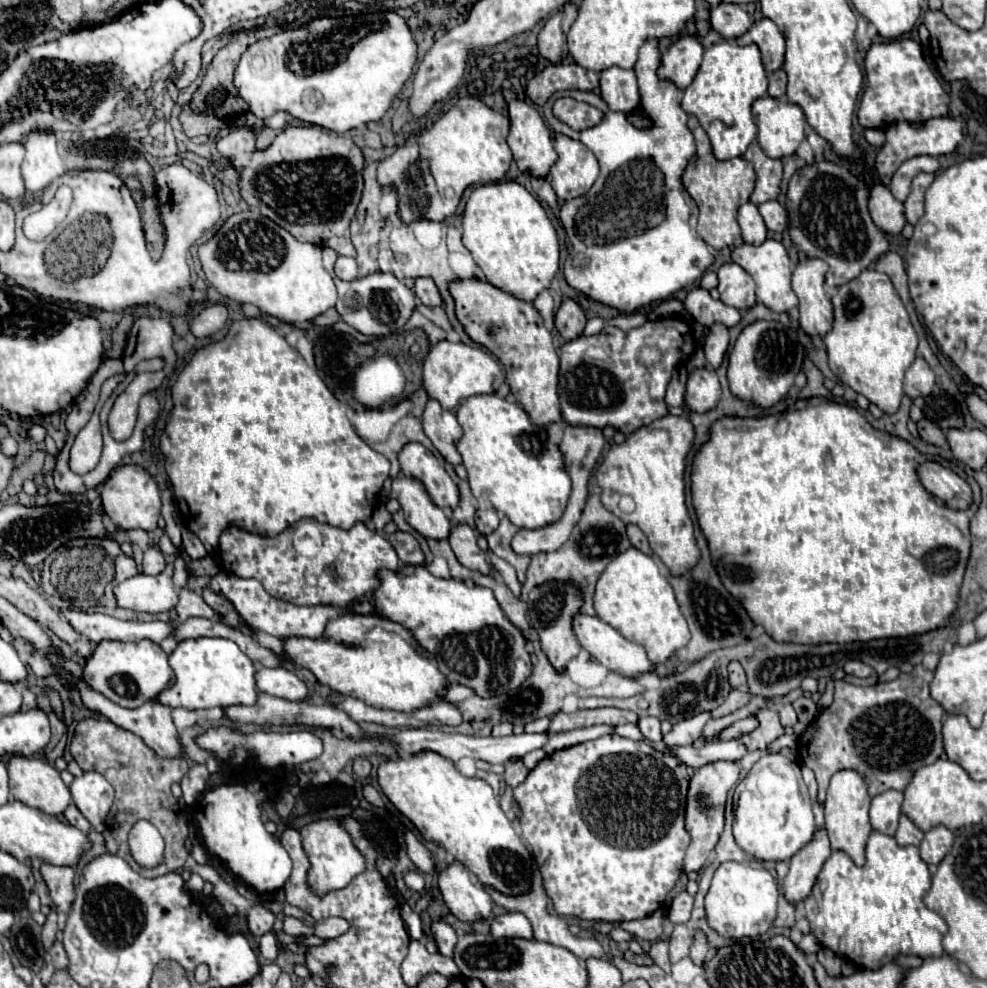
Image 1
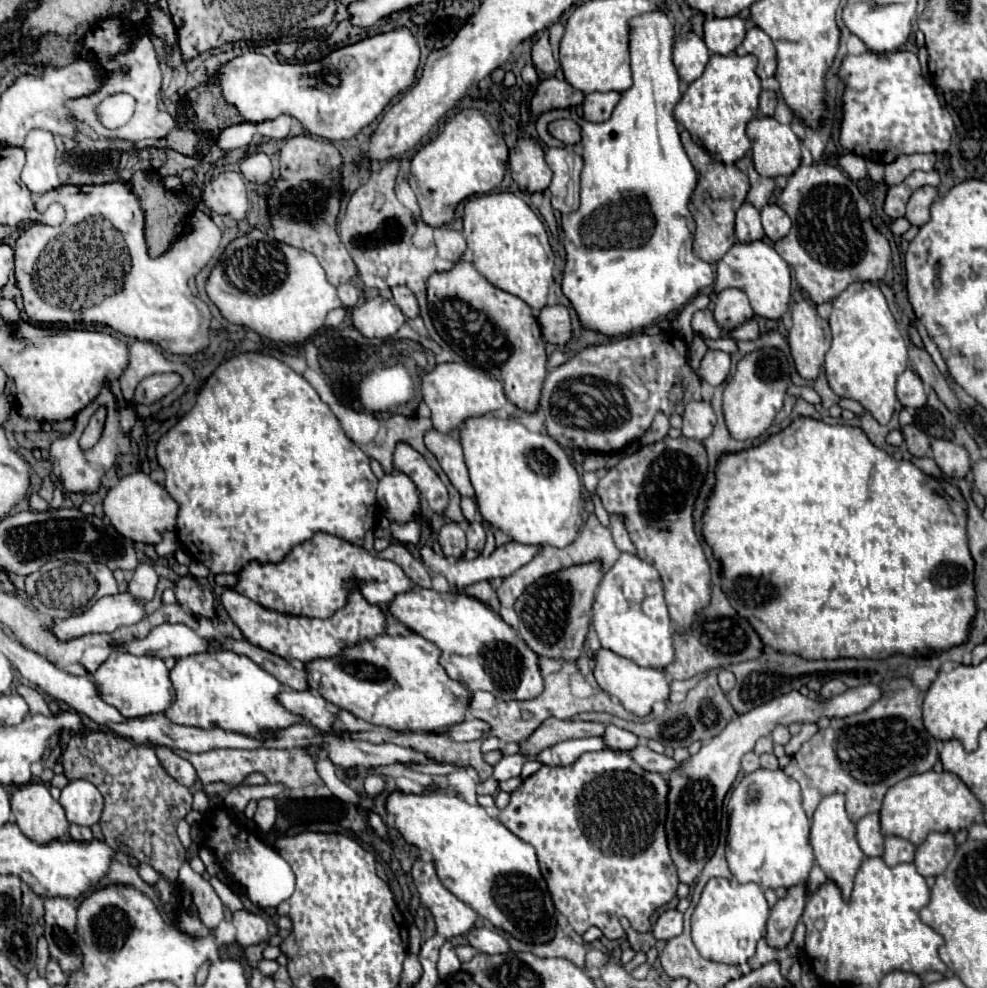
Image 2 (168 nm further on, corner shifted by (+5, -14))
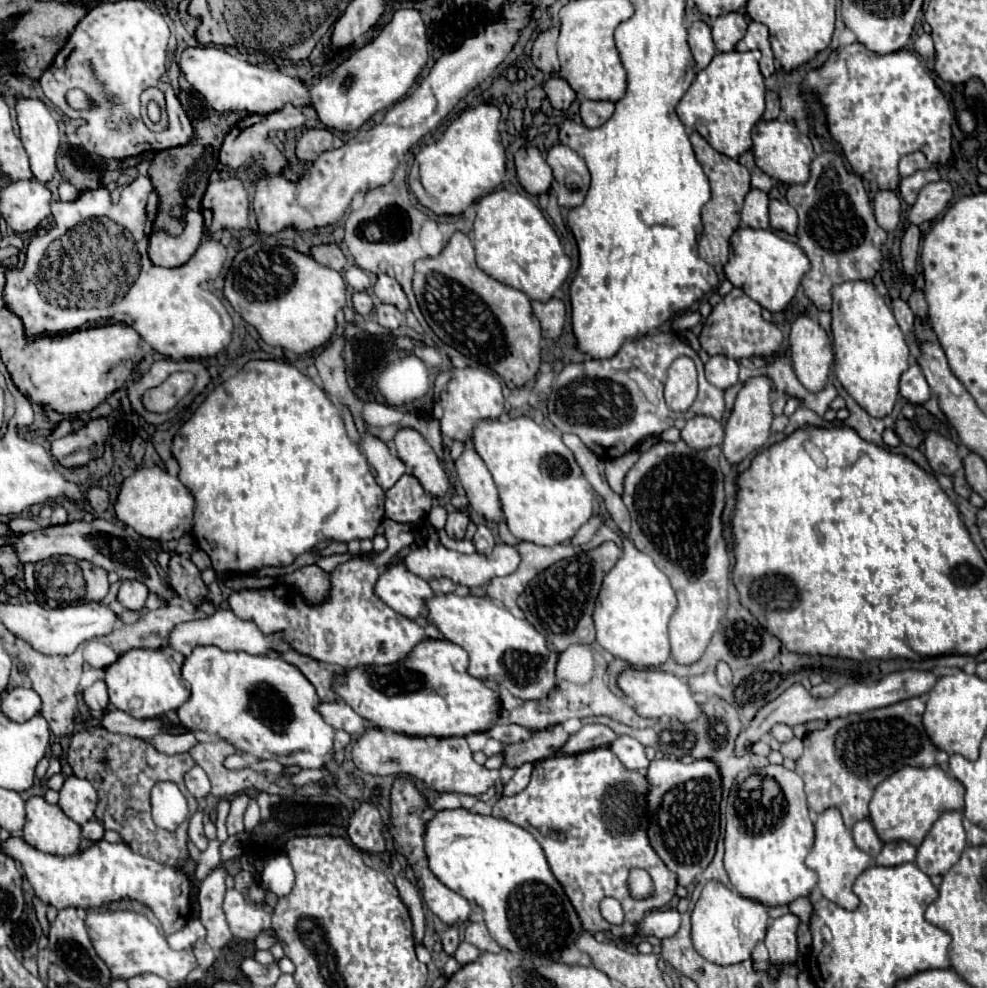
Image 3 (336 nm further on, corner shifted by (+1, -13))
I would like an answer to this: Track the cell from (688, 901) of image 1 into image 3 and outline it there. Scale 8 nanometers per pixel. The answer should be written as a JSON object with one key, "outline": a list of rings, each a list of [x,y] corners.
{"outline":[[[667,909],[667,911],[651,911],[649,915],[645,915],[639,935],[647,937],[653,935],[657,939],[667,939],[673,937],[681,927],[681,913],[675,909]]]}

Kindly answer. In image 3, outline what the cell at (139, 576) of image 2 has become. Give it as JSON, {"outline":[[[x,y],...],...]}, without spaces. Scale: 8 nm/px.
{"outline":[[[131,579],[131,581],[123,581],[121,583],[121,589],[119,589],[119,603],[127,609],[133,609],[133,611],[141,611],[145,607],[145,601],[147,601],[147,595],[149,595],[149,589],[137,581],[137,579]]]}

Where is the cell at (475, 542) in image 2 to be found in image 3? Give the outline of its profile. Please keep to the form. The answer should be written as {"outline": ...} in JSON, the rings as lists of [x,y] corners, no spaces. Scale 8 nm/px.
{"outline":[[[479,525],[479,527],[477,527],[475,537],[473,537],[473,545],[475,545],[475,549],[477,549],[479,553],[483,553],[483,555],[489,555],[489,553],[493,551],[495,541],[493,541],[493,533],[489,531],[489,527],[485,527],[485,525]]]}

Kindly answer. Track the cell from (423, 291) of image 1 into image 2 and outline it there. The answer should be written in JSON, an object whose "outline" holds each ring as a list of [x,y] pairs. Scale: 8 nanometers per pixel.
{"outline":[[[395,286],[395,288],[391,288],[391,294],[393,294],[393,302],[401,308],[401,312],[407,318],[417,318],[419,316],[417,300],[415,300],[413,292],[407,286]]]}

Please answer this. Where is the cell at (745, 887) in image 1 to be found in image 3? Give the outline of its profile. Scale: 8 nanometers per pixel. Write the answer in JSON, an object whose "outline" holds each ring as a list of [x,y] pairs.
{"outline":[[[709,881],[695,903],[691,913],[693,925],[693,945],[695,951],[711,963],[733,965],[751,959],[751,951],[759,941],[765,939],[765,931],[769,925],[767,907],[761,901],[743,897],[735,889],[725,887],[719,881]]]}

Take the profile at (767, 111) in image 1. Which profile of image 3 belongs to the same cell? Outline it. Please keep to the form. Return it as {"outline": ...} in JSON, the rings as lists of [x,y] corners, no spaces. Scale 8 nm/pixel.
{"outline":[[[759,121],[753,127],[753,155],[757,167],[783,183],[805,183],[809,179],[809,163],[813,159],[813,145],[805,133],[801,133],[789,121]]]}

